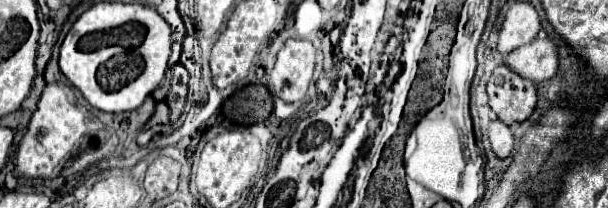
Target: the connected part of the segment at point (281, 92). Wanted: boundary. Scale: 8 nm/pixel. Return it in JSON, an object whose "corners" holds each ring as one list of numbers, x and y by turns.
{"corners":[[288,39,278,51,276,65,270,73,274,95,286,103,300,101,314,73,314,47,304,39]]}

